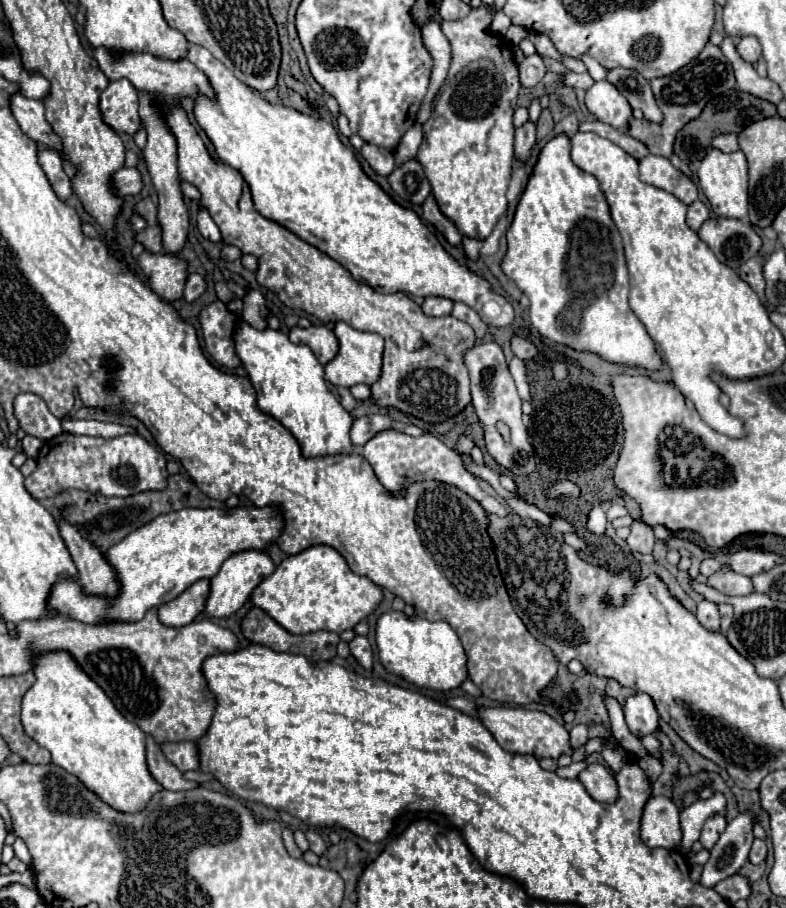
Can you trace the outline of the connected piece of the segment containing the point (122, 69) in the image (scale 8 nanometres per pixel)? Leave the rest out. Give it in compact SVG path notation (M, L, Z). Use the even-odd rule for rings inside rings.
M96 48L94 50L94 58L100 64L100 70L110 78L110 80L120 80L120 78L128 78L134 88L142 94L160 94L160 96L168 96L168 98L196 98L196 96L206 96L210 100L216 100L216 94L208 82L208 78L204 76L204 72L200 72L200 68L196 68L190 60L160 60L152 54L120 54L114 56L104 48Z

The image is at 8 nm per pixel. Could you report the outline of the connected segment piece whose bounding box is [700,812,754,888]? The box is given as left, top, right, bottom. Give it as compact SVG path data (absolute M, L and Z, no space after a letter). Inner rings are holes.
M746 812L746 814L738 814L728 824L726 832L718 838L718 842L710 850L710 858L704 864L700 884L712 888L720 880L736 874L744 866L754 840L752 822L754 822L754 814Z

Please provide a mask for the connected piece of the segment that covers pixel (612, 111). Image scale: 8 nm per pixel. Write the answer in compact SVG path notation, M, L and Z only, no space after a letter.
M606 80L594 82L586 92L586 108L604 124L610 124L618 132L628 132L632 106L628 100Z

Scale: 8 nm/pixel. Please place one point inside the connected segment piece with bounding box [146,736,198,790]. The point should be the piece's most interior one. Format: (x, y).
(169, 776)

